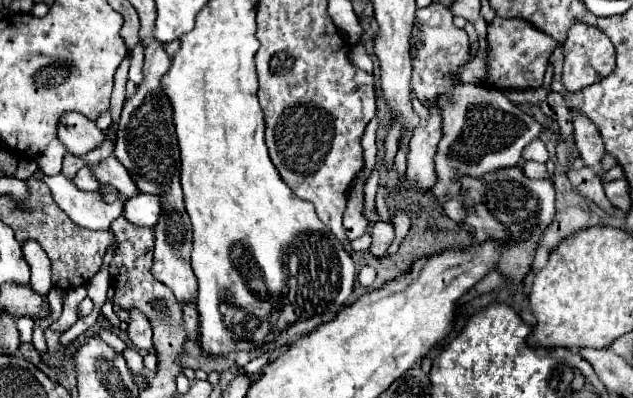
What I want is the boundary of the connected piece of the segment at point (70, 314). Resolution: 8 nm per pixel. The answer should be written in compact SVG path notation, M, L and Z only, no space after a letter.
M64 298L64 312L58 318L58 322L52 324L54 330L68 330L78 320L78 304L82 298Z

